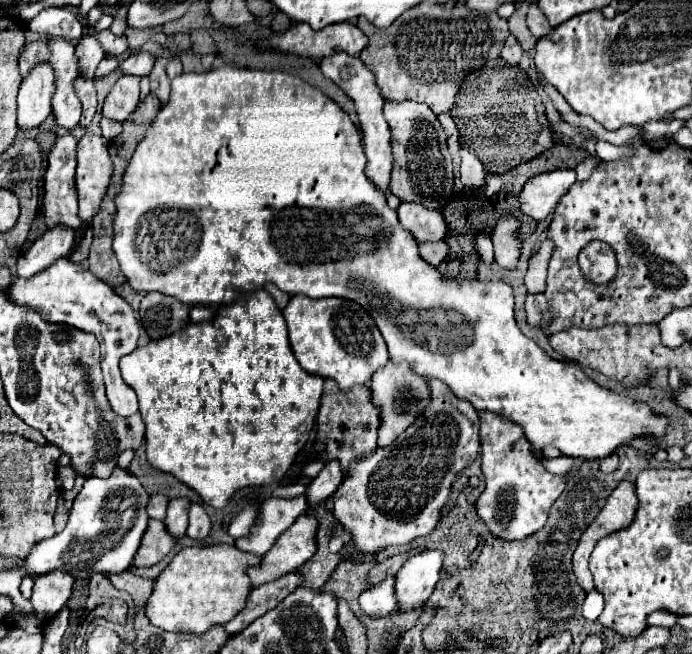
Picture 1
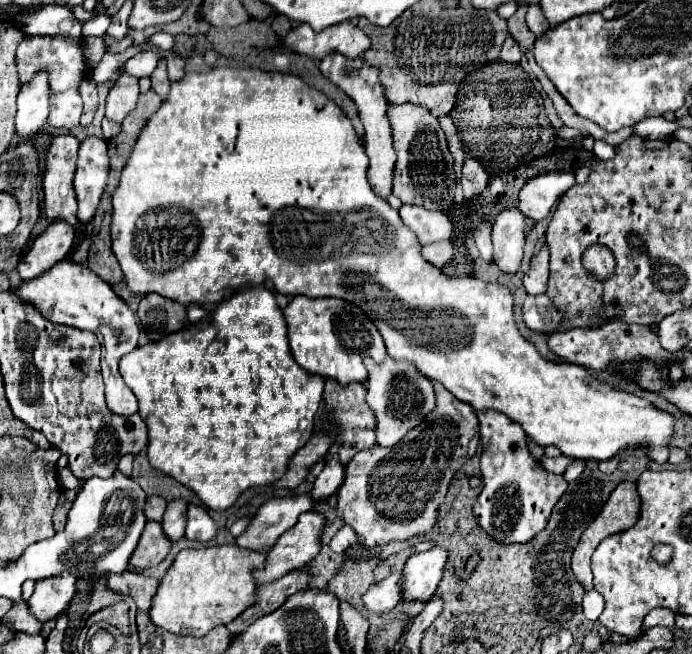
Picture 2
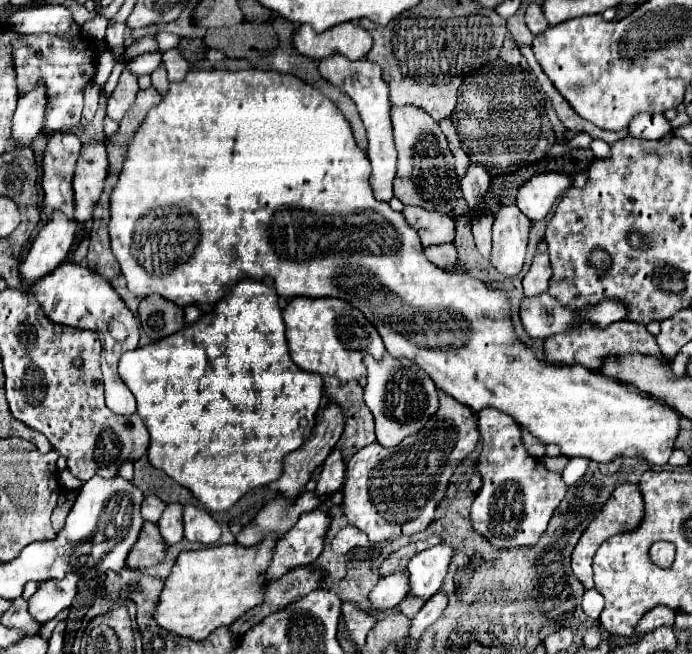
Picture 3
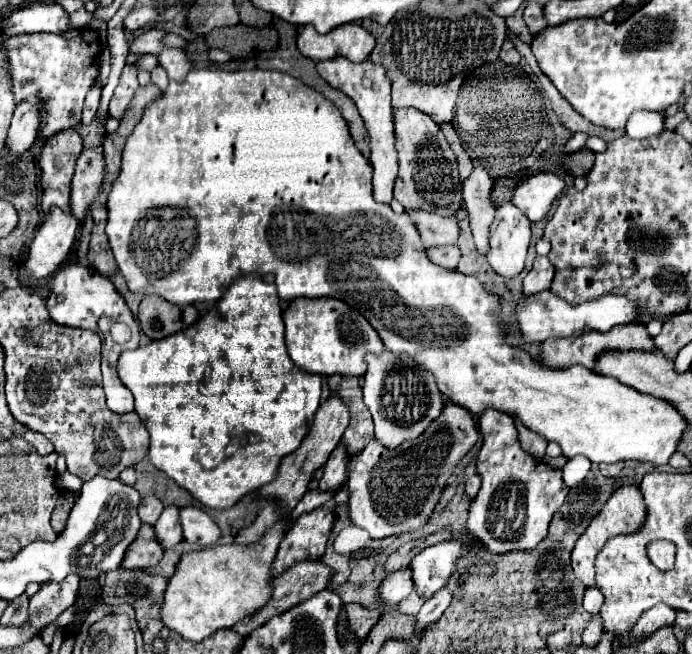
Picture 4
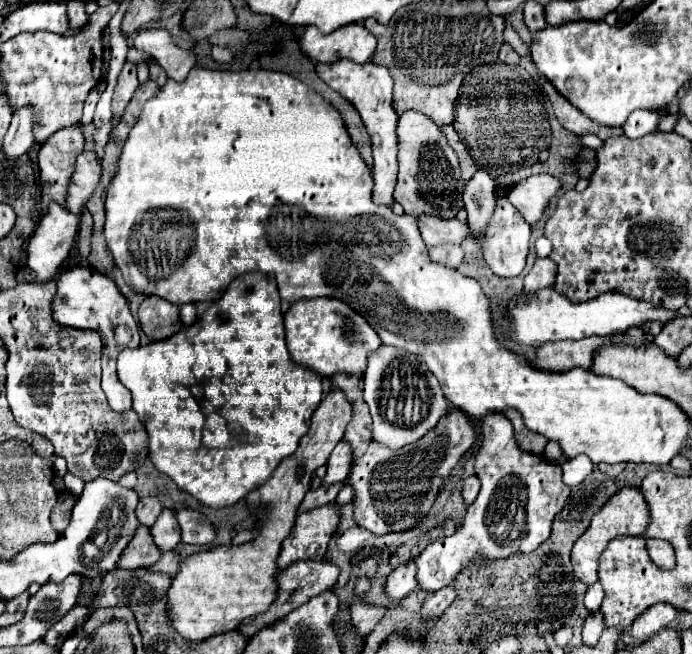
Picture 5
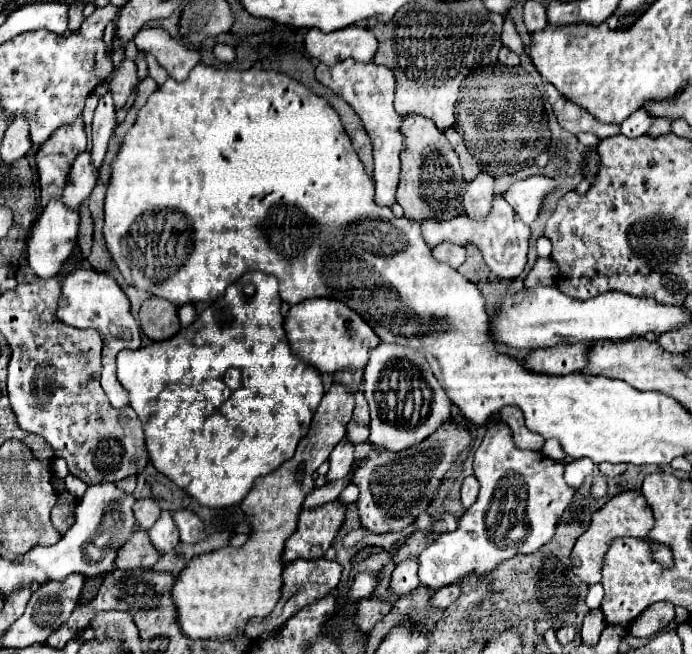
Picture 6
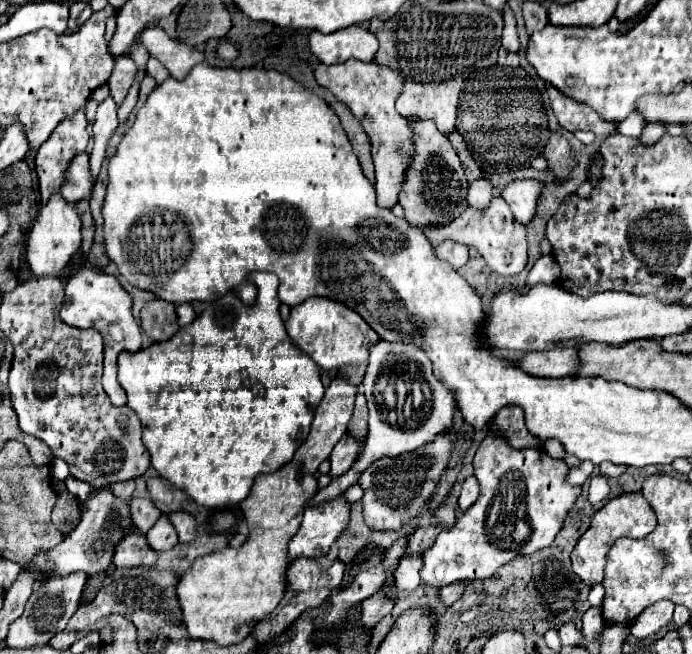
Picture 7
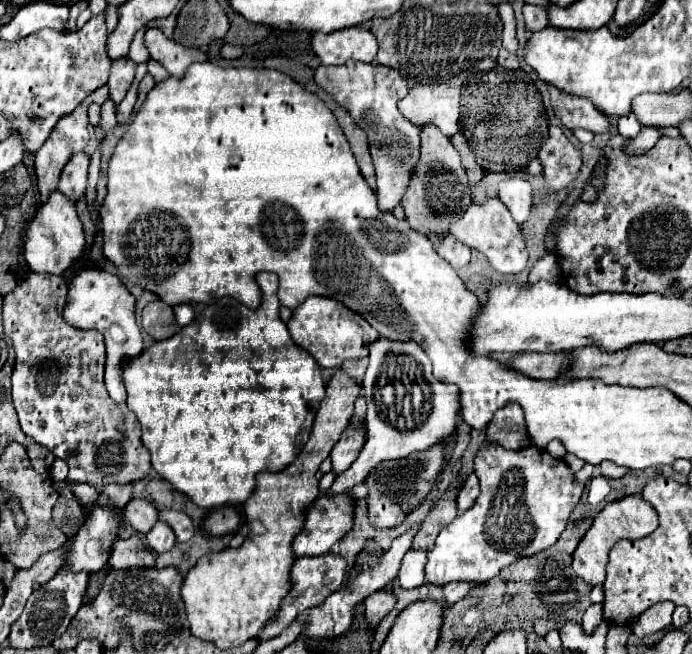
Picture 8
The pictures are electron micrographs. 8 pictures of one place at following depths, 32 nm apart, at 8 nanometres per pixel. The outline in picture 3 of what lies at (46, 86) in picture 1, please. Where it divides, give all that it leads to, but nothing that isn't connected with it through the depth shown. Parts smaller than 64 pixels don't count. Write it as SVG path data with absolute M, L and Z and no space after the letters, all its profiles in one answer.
M36 84L32 92L18 96L18 108L12 122L12 138L16 146L30 146L30 142L40 134L46 116L46 96L44 84Z

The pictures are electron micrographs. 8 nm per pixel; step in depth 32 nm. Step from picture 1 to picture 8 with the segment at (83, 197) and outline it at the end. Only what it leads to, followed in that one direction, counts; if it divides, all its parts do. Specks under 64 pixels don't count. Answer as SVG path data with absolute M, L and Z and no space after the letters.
M78 152L62 170L58 190L64 192L64 196L70 196L70 200L78 200L86 196L86 188L88 188L88 156L84 152Z

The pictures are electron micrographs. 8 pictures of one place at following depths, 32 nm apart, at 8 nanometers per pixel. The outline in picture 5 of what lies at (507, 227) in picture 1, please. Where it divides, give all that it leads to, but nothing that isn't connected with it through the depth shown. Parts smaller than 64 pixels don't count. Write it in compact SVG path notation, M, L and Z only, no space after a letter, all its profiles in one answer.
M500 198L496 202L496 212L488 224L484 240L484 258L488 266L498 276L504 278L518 276L524 270L528 246L530 246L530 224L524 220L524 216L520 216L520 212L516 212L516 208L512 208L512 204L508 204L508 200Z

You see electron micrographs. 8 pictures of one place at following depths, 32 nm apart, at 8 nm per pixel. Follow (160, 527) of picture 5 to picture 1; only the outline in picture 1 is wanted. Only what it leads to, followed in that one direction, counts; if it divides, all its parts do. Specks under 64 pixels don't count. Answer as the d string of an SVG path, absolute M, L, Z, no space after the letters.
M172 498L168 504L168 514L166 514L166 528L172 536L180 538L186 534L188 528L188 508L190 508L190 500L188 498Z

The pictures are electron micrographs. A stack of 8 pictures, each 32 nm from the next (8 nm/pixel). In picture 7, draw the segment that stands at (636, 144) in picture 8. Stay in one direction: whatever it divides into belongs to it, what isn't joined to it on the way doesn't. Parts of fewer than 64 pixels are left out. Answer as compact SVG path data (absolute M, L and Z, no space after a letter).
M650 124L650 126L646 126L646 130L640 136L640 142L654 144L656 140L660 140L666 134L666 128L668 128L666 124Z

